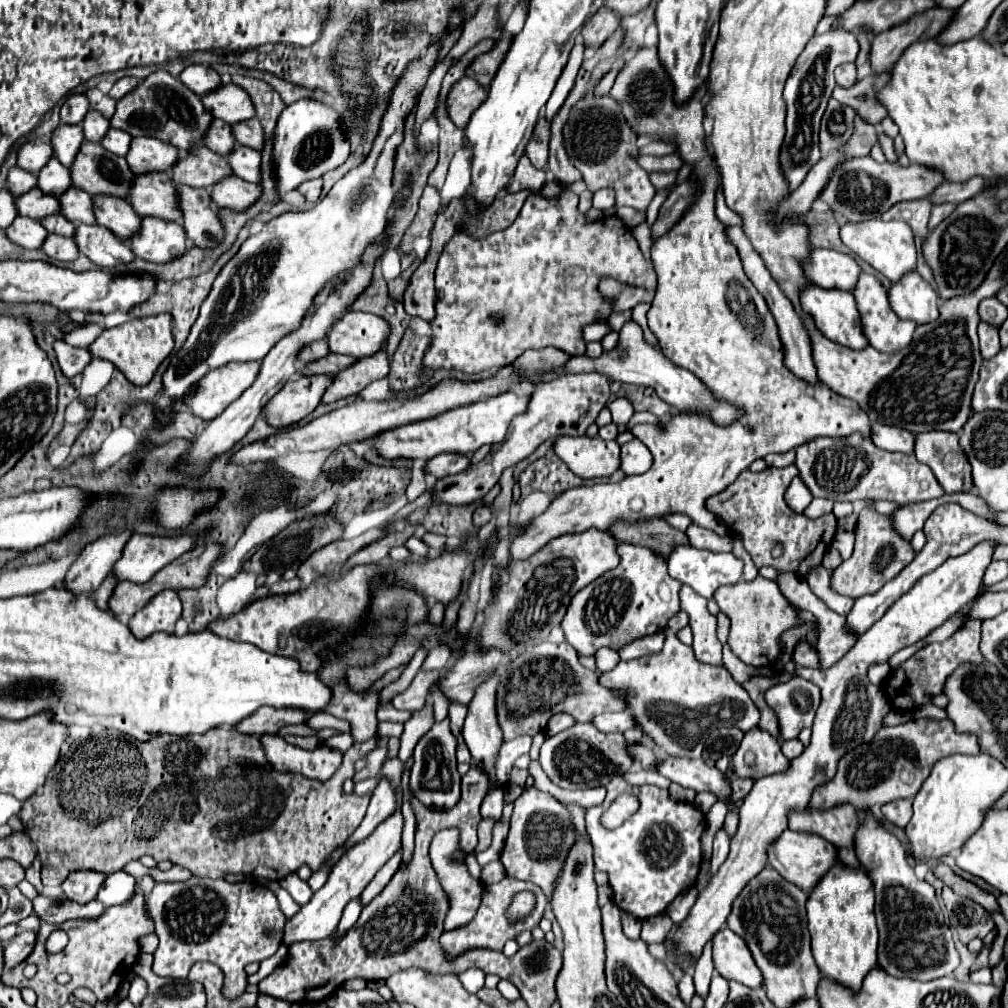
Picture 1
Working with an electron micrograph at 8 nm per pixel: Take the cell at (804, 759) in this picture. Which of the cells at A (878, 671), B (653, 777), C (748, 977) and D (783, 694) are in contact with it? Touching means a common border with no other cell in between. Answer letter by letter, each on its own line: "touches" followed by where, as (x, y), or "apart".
A: touches (868, 677)
B: apart
C: touches (718, 931)
D: touches (820, 694)

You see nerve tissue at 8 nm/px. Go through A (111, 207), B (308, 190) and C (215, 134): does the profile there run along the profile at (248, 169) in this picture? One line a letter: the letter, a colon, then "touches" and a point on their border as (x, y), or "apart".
A: apart
B: apart
C: touches (231, 150)

